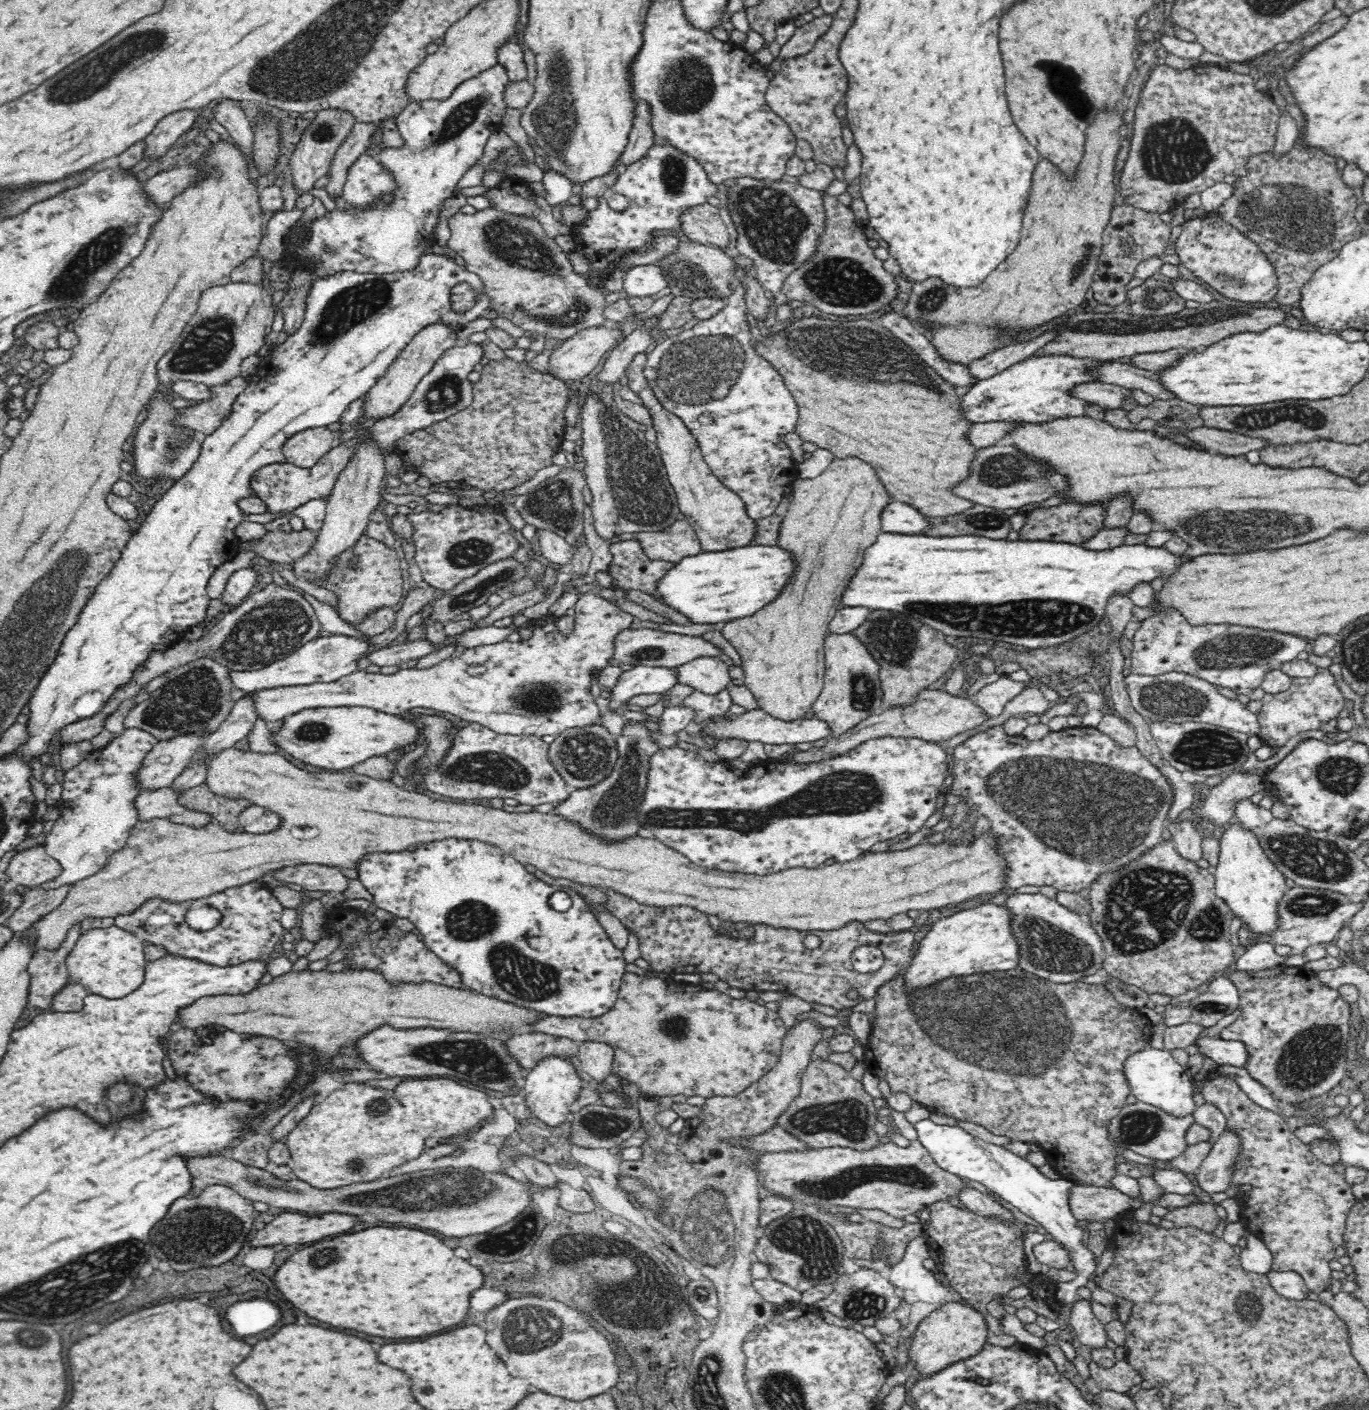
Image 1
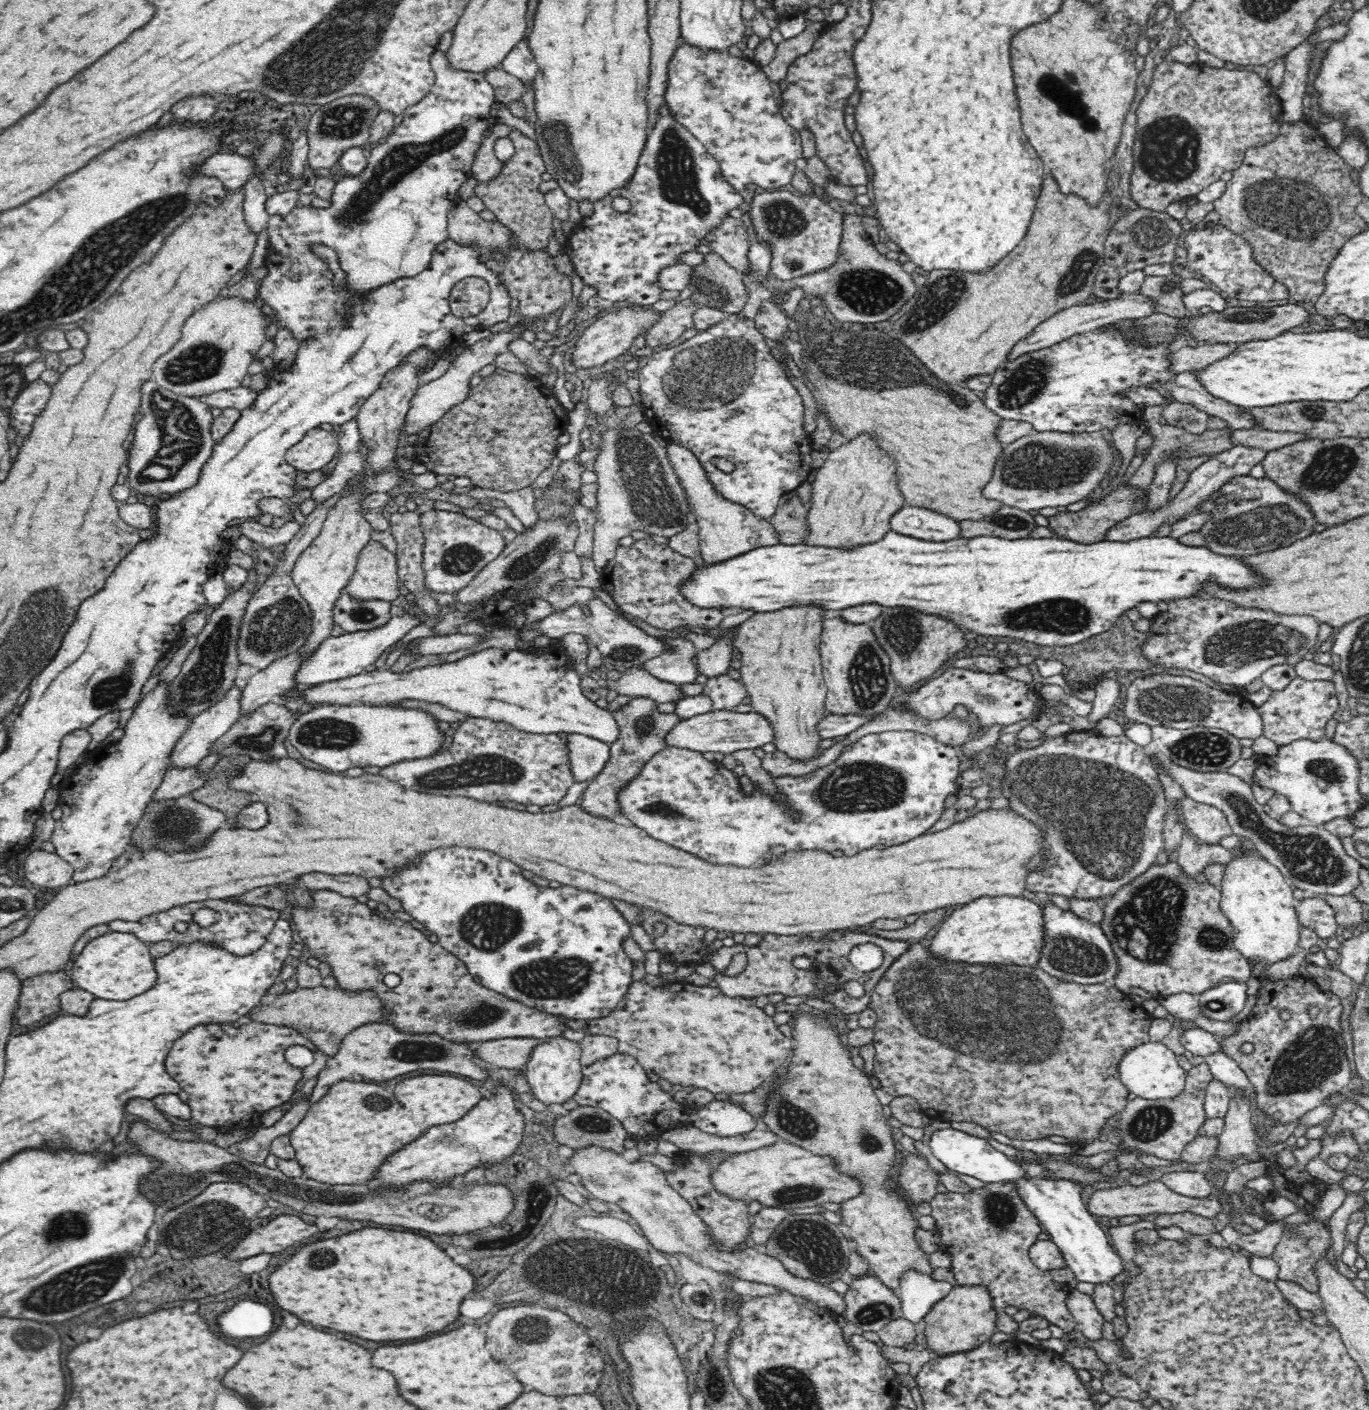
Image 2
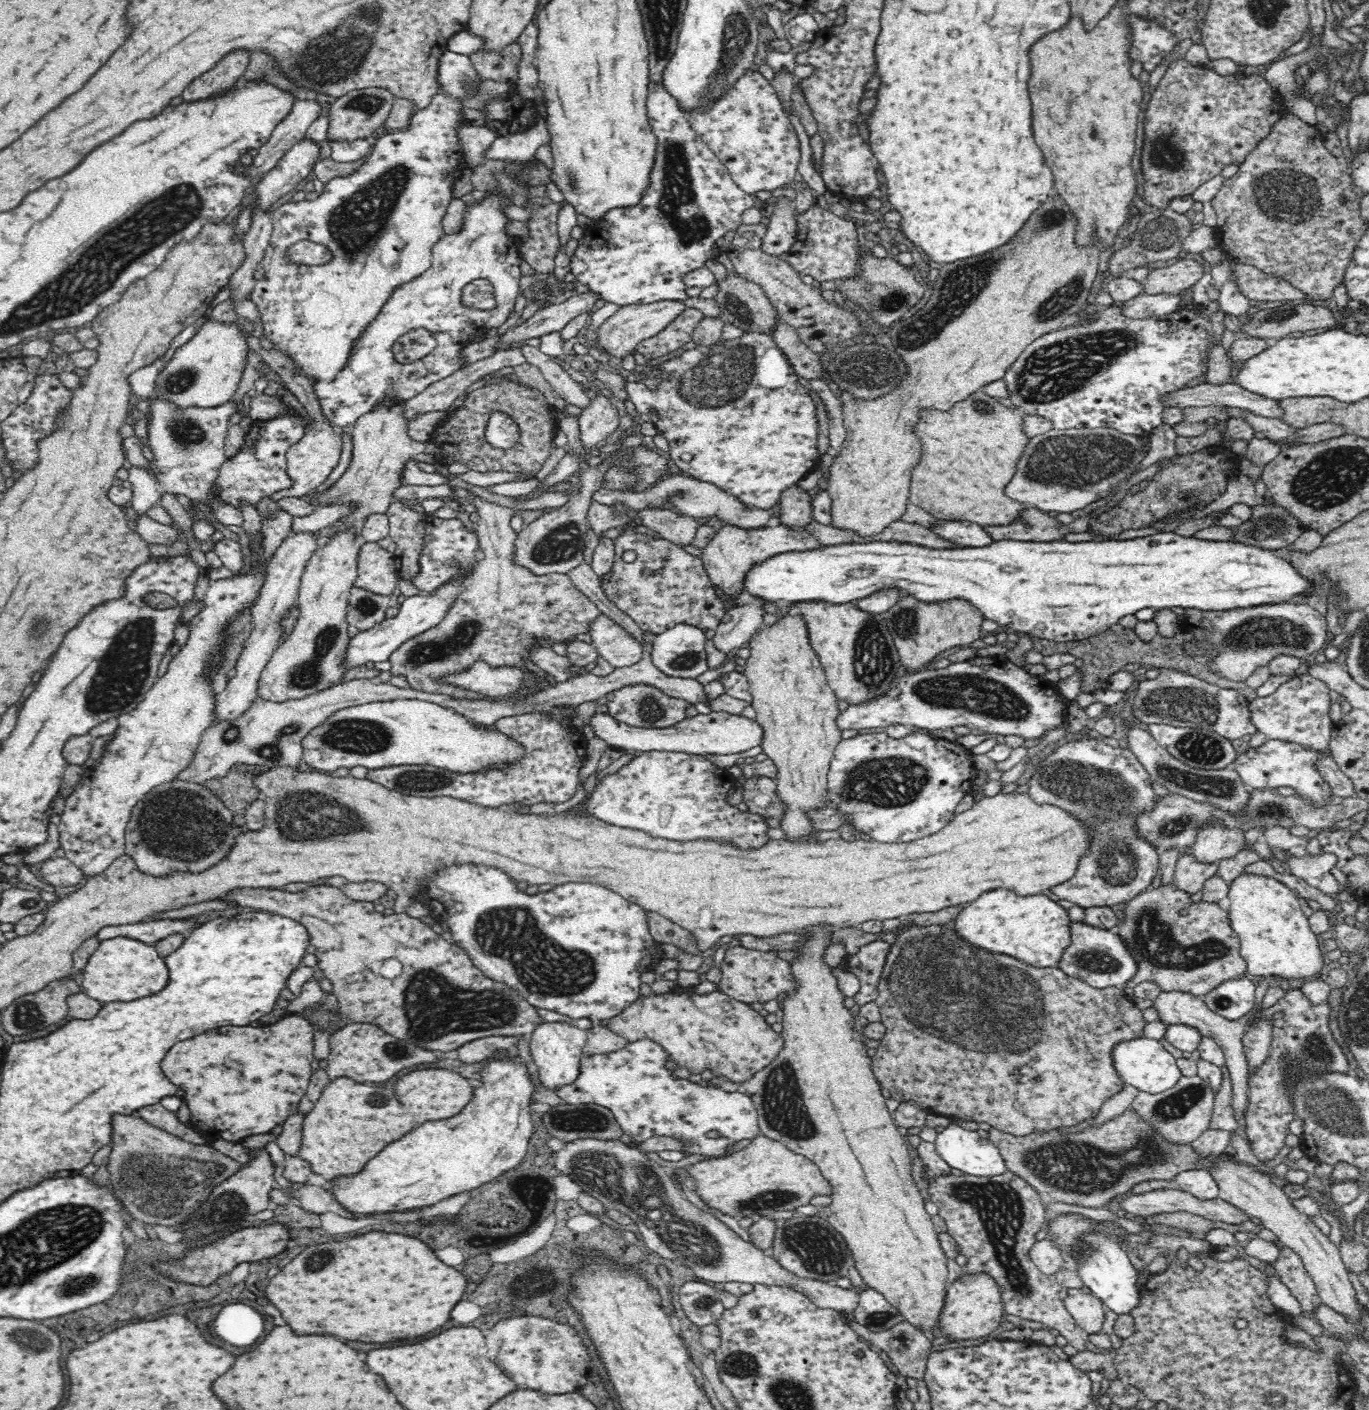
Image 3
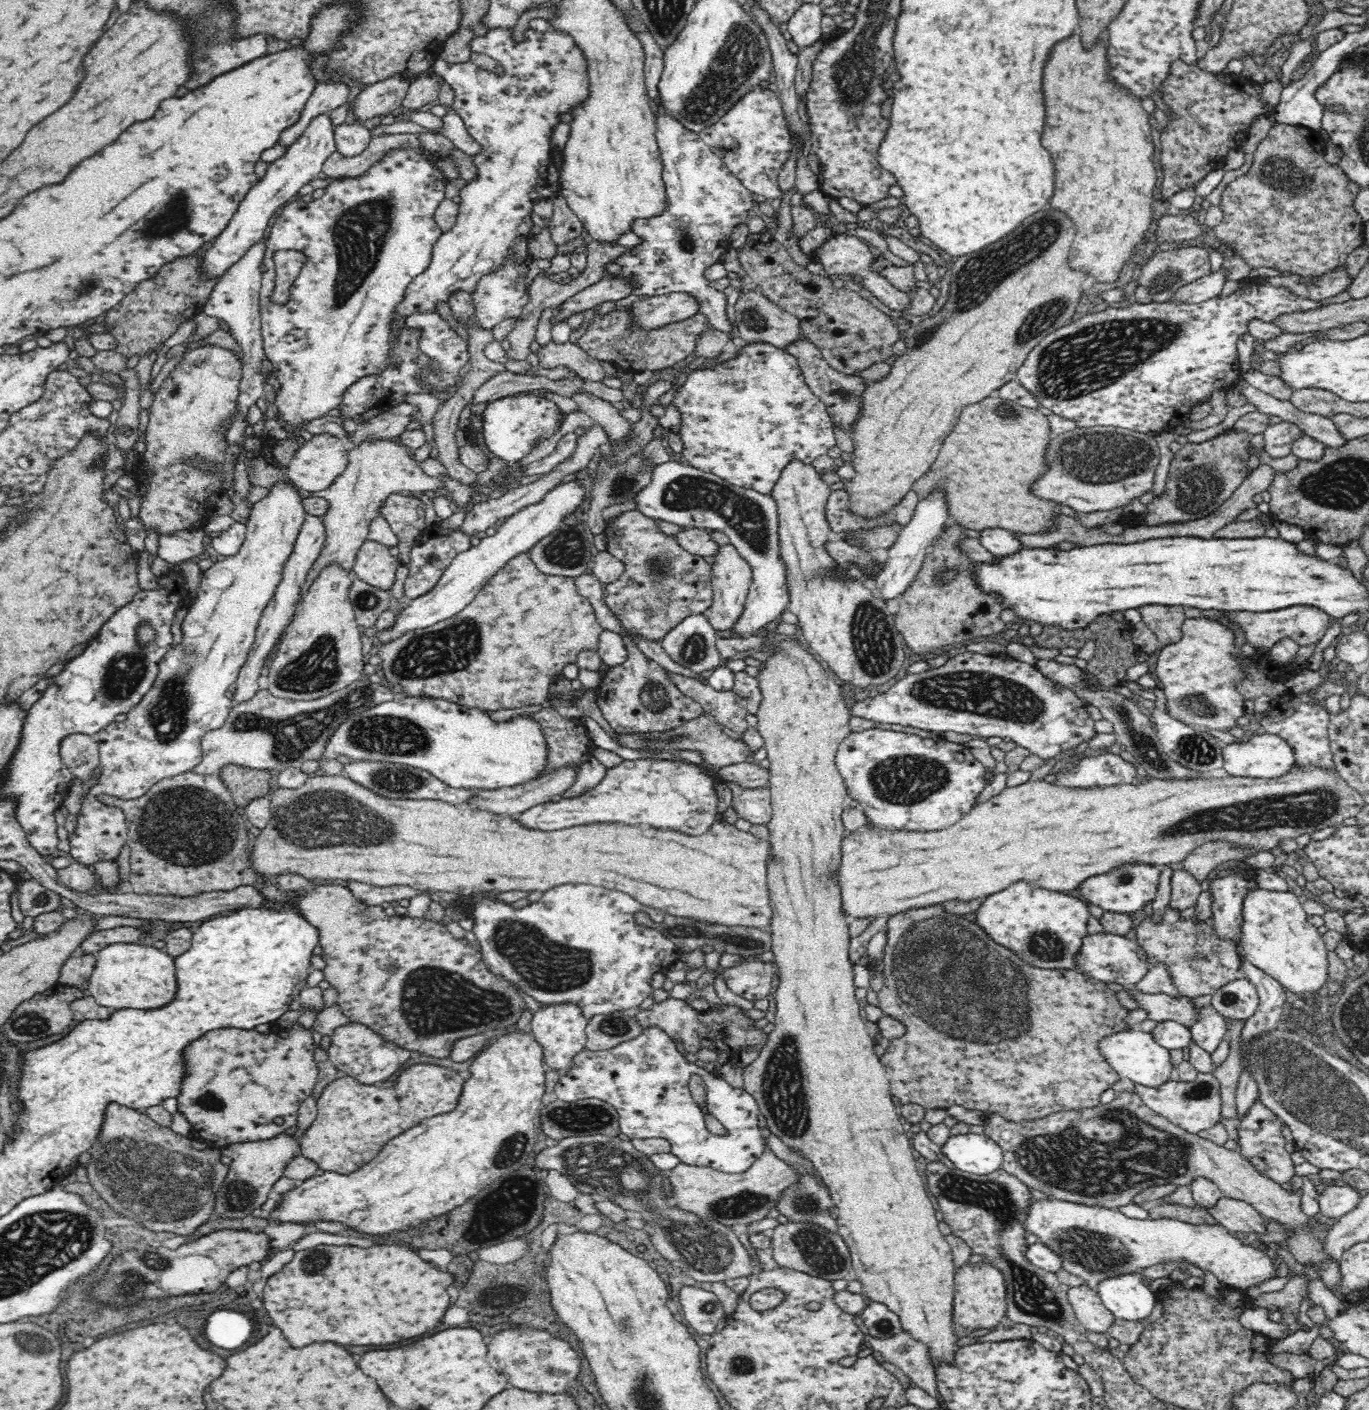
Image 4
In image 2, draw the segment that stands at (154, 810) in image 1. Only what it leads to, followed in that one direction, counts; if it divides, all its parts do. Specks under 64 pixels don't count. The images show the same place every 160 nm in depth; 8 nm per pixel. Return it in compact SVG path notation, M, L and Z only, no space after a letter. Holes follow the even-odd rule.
M195 768L188 770L170 770L166 772L161 784L152 794L150 803L170 802L201 788L207 782L207 776L199 776Z

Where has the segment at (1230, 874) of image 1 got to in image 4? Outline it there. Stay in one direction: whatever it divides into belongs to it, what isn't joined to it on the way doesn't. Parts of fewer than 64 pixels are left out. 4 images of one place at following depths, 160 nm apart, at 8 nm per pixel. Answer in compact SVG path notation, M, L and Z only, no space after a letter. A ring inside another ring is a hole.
M1258 886L1248 890L1246 896L1242 898L1242 924L1236 938L1238 954L1254 967L1275 978L1290 992L1308 997L1316 995L1317 990L1325 986L1328 974L1328 950L1322 935L1309 923L1308 915L1294 893L1268 890Z

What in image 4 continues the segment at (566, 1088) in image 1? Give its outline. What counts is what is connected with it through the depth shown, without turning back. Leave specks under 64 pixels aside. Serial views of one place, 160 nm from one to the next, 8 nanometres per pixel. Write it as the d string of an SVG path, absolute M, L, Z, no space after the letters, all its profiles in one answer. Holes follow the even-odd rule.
M574 1004L544 1005L542 1010L533 1014L530 1033L520 1033L515 1029L504 1031L497 1042L475 1056L471 1061L474 1064L470 1066L472 1078L464 1082L464 1092L454 1112L428 1118L422 1124L406 1130L402 1136L396 1136L374 1160L370 1160L370 1164L364 1164L358 1172L324 1172L322 1176L310 1177L301 1186L284 1195L275 1212L267 1217L276 1222L330 1220L344 1222L352 1230L364 1234L388 1234L408 1226L418 1226L424 1220L432 1220L464 1204L497 1178L526 1164L534 1150L537 1126L540 1123L544 1063L559 1074L566 1074L573 1064L573 1058L585 1049L588 1023L589 1019Z

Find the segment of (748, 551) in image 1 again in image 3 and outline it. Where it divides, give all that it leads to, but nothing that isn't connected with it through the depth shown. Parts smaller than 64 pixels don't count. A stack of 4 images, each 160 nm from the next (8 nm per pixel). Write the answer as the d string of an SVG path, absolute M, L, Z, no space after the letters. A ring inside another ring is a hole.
M1160 531L1158 533L1136 537L1131 539L1110 538L1102 541L1082 541L1069 542L1063 540L1050 540L1050 542L1030 542L1019 540L996 540L990 543L990 546L976 546L974 548L960 547L954 550L942 548L942 550L934 550L934 548L926 548L919 544L912 544L911 542L896 542L890 540L872 540L872 542L846 542L846 544L830 544L821 545L812 550L794 550L792 552L780 552L776 556L770 556L762 562L752 564L752 568L746 572L742 578L742 590L740 593L746 592L754 598L762 599L762 601L769 602L786 602L788 606L793 609L794 604L809 603L822 601L831 604L846 604L856 603L857 600L865 599L867 596L884 589L898 589L898 592L908 592L910 596L918 598L920 602L944 602L944 600L954 600L954 598L964 598L968 600L972 606L976 606L982 616L986 620L994 620L1000 624L1000 630L1007 632L1014 632L1021 635L1028 635L1030 637L1037 636L1044 638L1044 640L1052 640L1054 642L1070 642L1073 640L1087 639L1101 632L1107 631L1111 626L1114 626L1123 616L1128 614L1136 614L1142 608L1155 609L1170 609L1172 606L1180 606L1180 608L1196 608L1198 610L1232 610L1232 608L1250 608L1250 606L1260 606L1260 604L1278 604L1278 602L1286 602L1302 592L1308 590L1308 580L1304 580L1284 558L1276 556L1277 551L1269 551L1254 547L1254 545L1246 545L1238 543L1238 541L1208 541L1200 540L1194 537L1184 537L1176 535L1172 531Z

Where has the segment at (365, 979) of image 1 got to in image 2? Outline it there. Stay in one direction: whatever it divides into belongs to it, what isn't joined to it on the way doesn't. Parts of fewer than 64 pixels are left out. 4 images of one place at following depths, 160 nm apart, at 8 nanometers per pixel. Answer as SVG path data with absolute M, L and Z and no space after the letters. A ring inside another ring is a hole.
M322 985L313 988L298 986L292 992L285 990L273 997L266 997L258 1008L250 1010L248 1014L252 1022L282 1025L298 1031L302 1037L314 1043L316 1049L322 1051L326 1058L339 1051L344 1037L355 1028L363 1024L385 1022L386 1017L387 1008L373 990L344 990L340 986L326 988Z

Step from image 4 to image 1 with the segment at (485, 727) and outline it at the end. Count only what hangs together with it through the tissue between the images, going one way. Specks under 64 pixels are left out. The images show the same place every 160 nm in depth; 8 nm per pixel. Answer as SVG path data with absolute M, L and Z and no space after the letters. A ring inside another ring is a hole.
M362 707L305 709L284 718L280 730L272 733L273 743L285 753L304 764L326 768L326 771L351 770L354 764L413 745L420 738L421 730L408 717Z

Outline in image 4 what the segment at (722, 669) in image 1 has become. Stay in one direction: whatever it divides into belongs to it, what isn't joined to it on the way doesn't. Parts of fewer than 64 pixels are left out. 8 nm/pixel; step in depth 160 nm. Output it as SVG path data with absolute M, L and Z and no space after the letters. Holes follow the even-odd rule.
M668 461L654 466L650 484L642 488L633 501L644 517L666 520L688 528L723 532L752 567L753 579L744 610L736 624L730 628L733 632L730 638L756 635L768 622L778 619L787 610L787 572L779 551L779 514L776 501L771 495L730 484L684 462Z

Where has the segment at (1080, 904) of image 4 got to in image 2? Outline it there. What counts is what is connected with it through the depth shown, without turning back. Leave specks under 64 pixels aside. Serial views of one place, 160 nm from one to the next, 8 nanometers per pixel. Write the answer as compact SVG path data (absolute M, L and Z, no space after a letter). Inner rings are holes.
M983 896L954 910L926 940L932 957L966 964L1002 964L1034 967L1044 944L1040 905L1026 898Z

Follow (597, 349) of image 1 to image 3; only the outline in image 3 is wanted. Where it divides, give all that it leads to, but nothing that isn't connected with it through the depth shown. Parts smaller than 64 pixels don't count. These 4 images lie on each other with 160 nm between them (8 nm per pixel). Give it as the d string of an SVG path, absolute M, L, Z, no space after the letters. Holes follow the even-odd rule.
M664 300L651 304L634 304L620 307L619 310L598 327L594 345L602 354L608 354L612 358L622 359L636 353L636 347L643 340L658 334L664 330L678 314L687 307L680 301Z

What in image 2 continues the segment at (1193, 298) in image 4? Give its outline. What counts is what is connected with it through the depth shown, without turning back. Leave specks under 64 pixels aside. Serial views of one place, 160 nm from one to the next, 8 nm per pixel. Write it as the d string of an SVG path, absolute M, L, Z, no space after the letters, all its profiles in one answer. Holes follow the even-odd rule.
M1122 293L1122 296L1116 298L1116 300L1101 301L1088 305L1070 306L1070 308L1065 308L1064 310L1053 314L1049 319L1038 324L1026 338L1019 340L1018 343L1010 348L1005 363L1014 362L1014 360L1018 360L1018 358L1020 358L1019 356L1022 356L1023 354L1048 348L1049 346L1058 344L1058 342L1062 342L1062 340L1066 340L1071 336L1095 331L1102 326L1106 326L1106 324L1116 322L1116 320L1124 320L1126 318L1148 318L1154 313L1154 307L1152 306L1154 306L1153 302L1140 293Z

